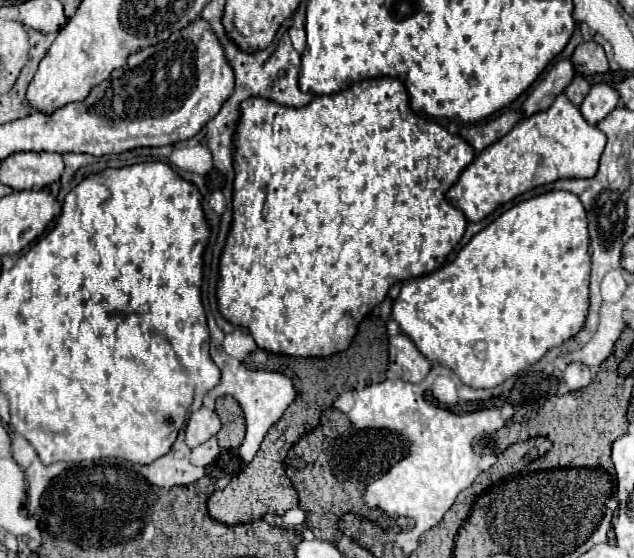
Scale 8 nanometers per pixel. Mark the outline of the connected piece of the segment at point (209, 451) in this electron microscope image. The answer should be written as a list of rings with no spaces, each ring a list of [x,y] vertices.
[[[212,437],[212,439],[208,439],[206,443],[202,443],[202,445],[198,445],[196,449],[192,449],[190,463],[192,463],[192,465],[198,465],[198,467],[206,467],[206,465],[210,465],[216,457],[218,457],[218,443],[216,443],[216,437]]]

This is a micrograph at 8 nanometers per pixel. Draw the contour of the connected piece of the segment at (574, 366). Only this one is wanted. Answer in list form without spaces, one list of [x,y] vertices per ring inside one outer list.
[[[570,363],[564,369],[564,381],[570,387],[570,391],[578,391],[578,389],[584,389],[592,381],[592,375],[590,375],[590,371],[588,371],[586,365],[582,365],[582,363]]]

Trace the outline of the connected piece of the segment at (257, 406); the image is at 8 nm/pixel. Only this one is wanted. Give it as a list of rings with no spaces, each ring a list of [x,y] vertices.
[[[210,315],[210,321],[208,321],[208,327],[210,327],[210,335],[212,335],[212,339],[210,339],[210,357],[222,371],[222,381],[210,393],[212,393],[214,399],[224,395],[232,395],[240,403],[244,419],[246,419],[246,437],[244,437],[244,443],[238,449],[238,455],[240,455],[240,459],[244,463],[250,463],[252,457],[256,455],[266,431],[282,417],[286,407],[296,399],[296,391],[294,391],[292,381],[286,375],[274,373],[274,371],[252,371],[252,369],[244,367],[242,361],[226,355],[226,351],[222,349],[224,333],[214,323],[212,315]]]

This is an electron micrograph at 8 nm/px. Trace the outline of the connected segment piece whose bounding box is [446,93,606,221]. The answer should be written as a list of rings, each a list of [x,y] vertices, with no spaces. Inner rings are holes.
[[[560,93],[554,101],[554,105],[546,111],[538,111],[530,117],[520,119],[520,123],[502,139],[498,139],[494,145],[486,147],[474,161],[472,165],[468,165],[464,169],[464,173],[460,175],[458,183],[452,185],[452,189],[446,193],[446,199],[458,207],[468,221],[482,221],[484,217],[488,217],[490,213],[494,213],[500,205],[512,201],[514,197],[546,185],[546,183],[554,183],[558,179],[590,179],[598,173],[598,163],[600,163],[600,155],[606,147],[606,135],[590,125],[582,113],[580,107],[572,105],[568,101],[568,97],[564,93]]]

